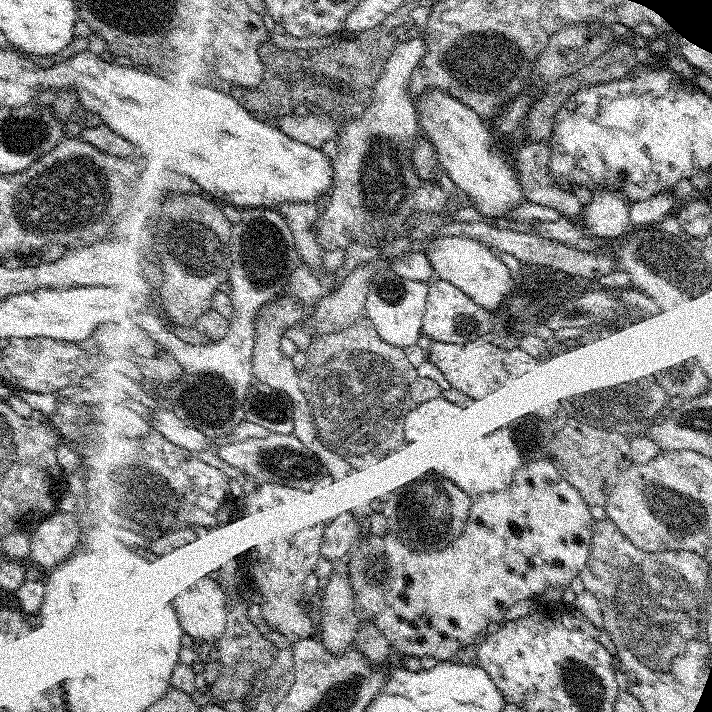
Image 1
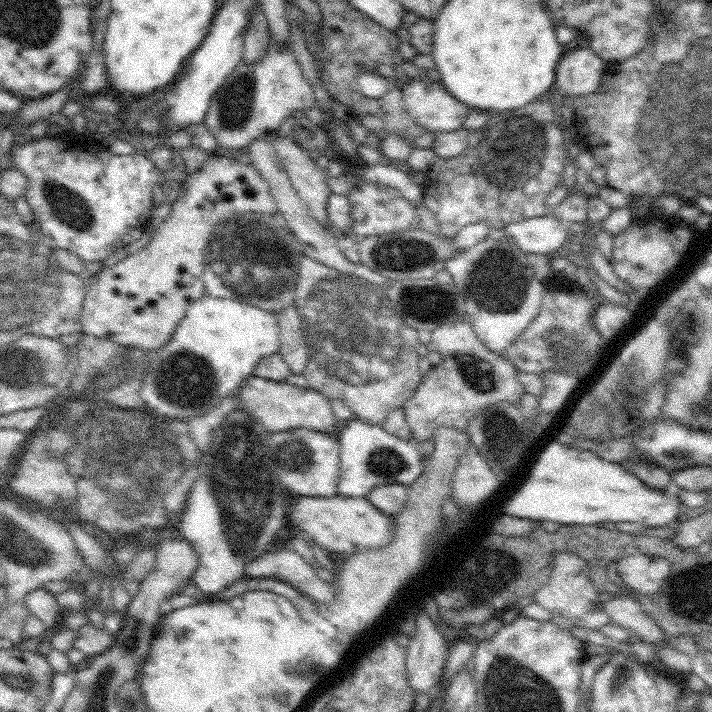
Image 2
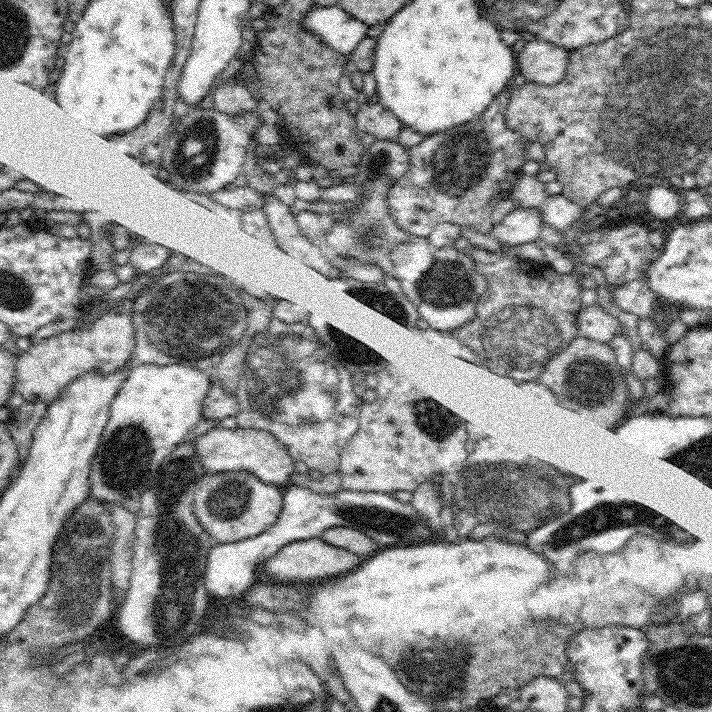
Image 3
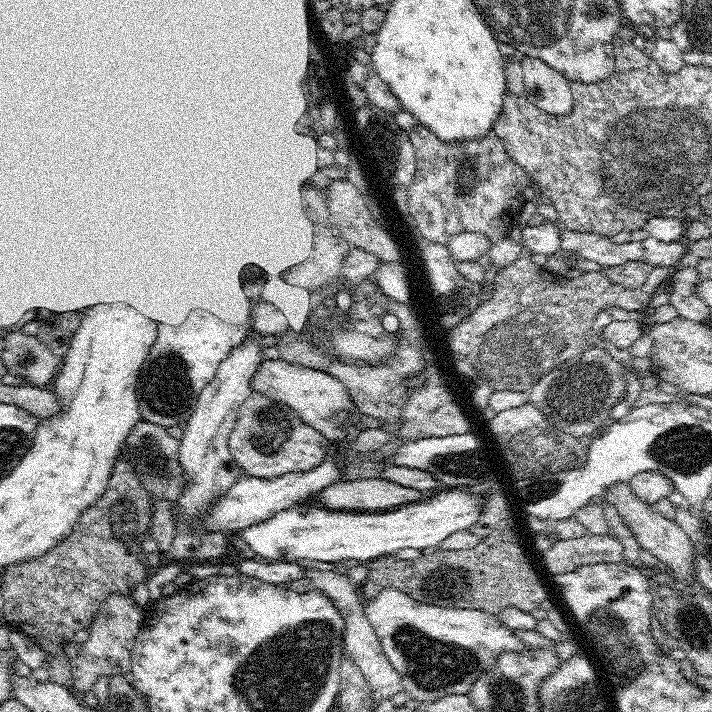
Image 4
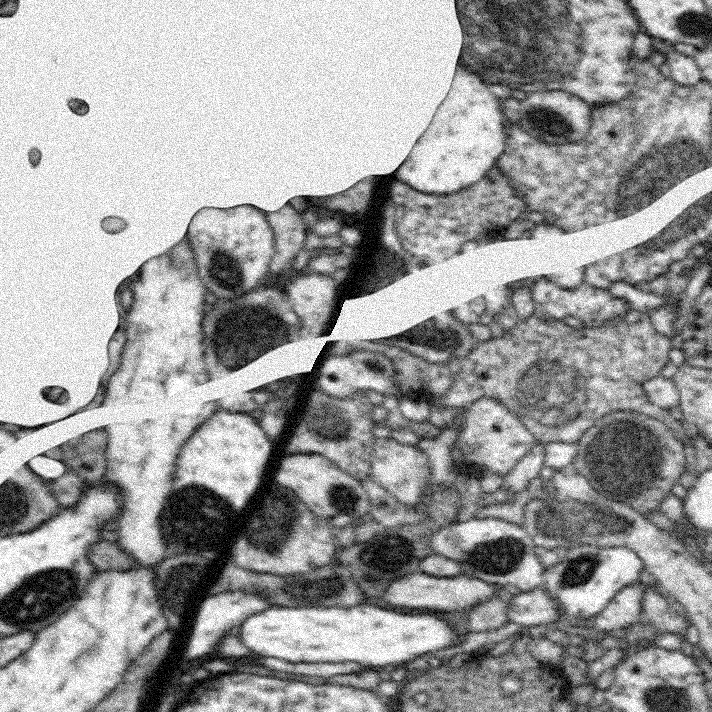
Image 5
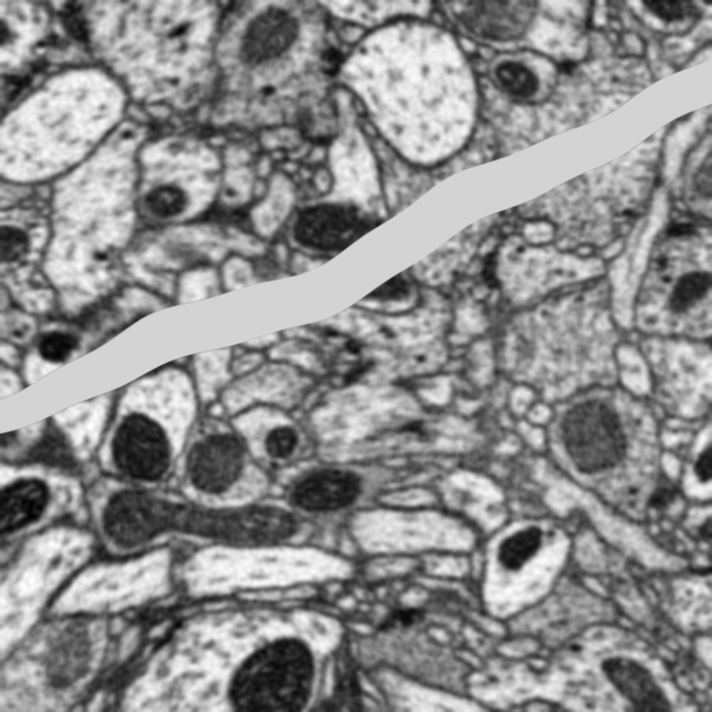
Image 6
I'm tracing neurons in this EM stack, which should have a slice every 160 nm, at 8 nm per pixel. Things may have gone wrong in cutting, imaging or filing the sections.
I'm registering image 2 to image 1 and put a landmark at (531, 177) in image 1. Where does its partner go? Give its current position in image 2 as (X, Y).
(300, 612)

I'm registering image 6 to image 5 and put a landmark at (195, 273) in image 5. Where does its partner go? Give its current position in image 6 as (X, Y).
(132, 188)

